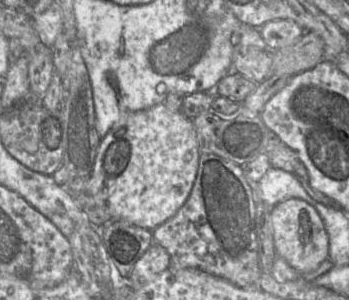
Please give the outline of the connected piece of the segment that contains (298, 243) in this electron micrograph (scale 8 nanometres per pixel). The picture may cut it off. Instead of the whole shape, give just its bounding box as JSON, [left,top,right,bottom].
[271,198,329,274]

